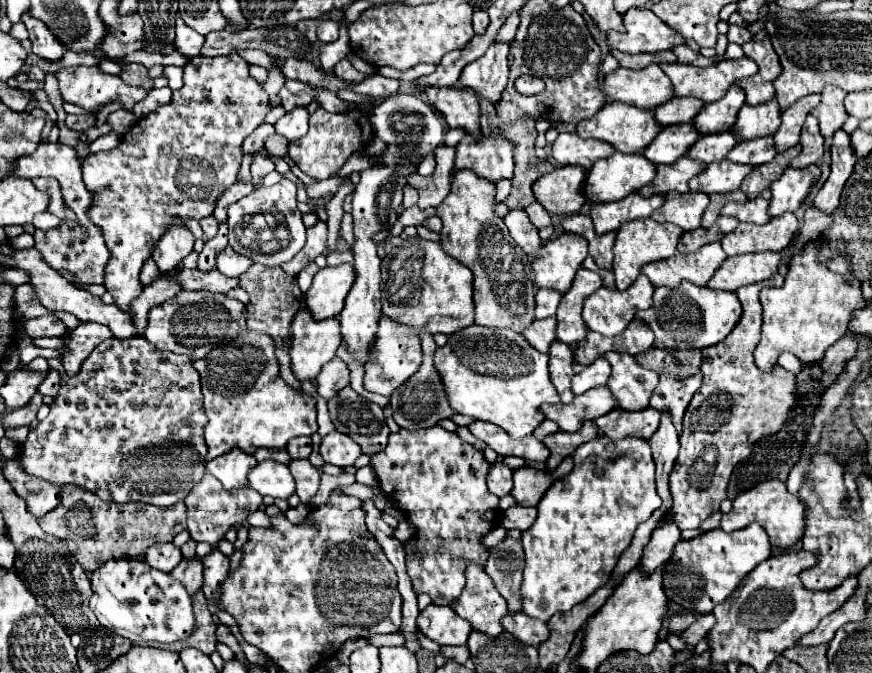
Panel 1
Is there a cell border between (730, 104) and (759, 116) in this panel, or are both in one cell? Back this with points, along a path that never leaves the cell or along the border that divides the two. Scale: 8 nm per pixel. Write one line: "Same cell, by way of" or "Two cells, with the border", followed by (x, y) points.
Two cells, with the border (730, 131), (732, 129), (732, 126), (735, 124), (737, 115), (739, 114), (741, 107), (743, 107), (743, 105), (745, 104)

